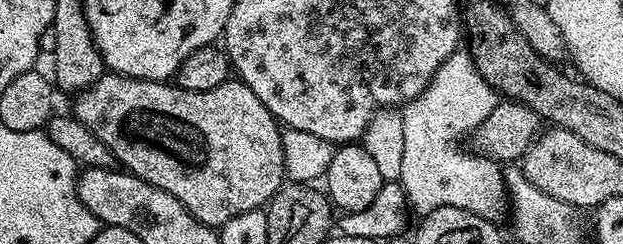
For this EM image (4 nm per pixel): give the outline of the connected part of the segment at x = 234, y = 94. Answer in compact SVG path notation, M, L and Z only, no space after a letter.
M104 72L92 86L78 91L73 101L73 117L95 133L122 169L181 200L183 207L206 226L218 228L231 218L266 207L285 184L284 131L269 108L241 81L225 81L209 92L189 92L170 81L150 82Z

